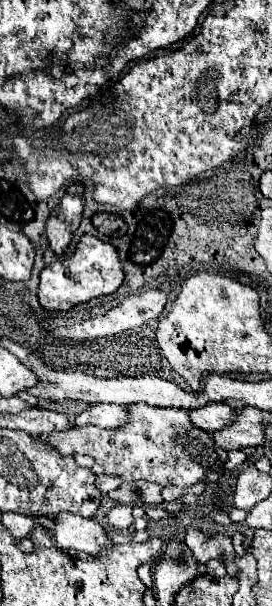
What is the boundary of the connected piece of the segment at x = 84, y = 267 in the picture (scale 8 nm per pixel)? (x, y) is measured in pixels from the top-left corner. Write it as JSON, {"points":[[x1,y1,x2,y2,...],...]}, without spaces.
{"points":[[83,235,77,243,75,253,69,259,45,267,39,279,41,281,39,281,37,297,41,307,47,311,69,311,73,305,115,293,123,283,123,269,119,263,117,249,113,245,103,243,93,235]]}

